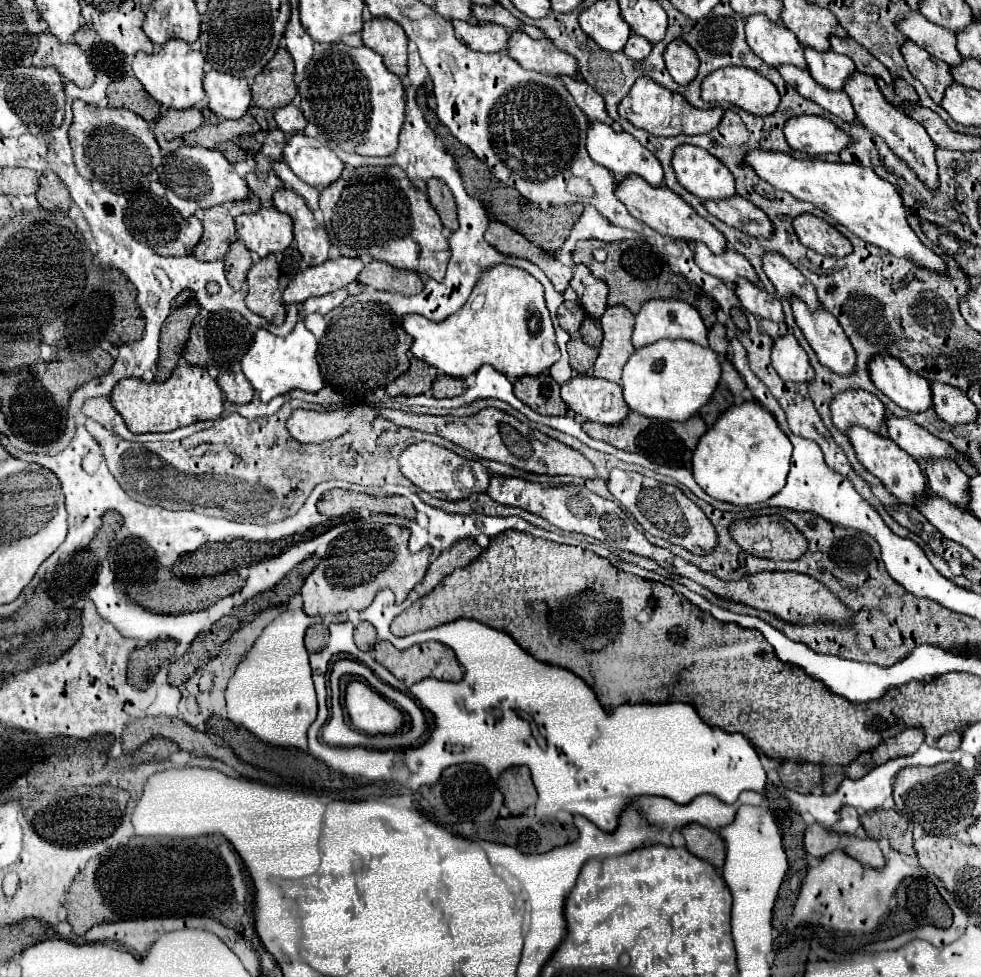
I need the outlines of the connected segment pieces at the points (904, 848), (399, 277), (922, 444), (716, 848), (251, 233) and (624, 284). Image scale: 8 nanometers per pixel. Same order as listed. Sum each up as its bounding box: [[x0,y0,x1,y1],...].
[[860,810,914,854],[358,260,424,296],[886,414,956,464],[682,824,726,868],[236,208,292,258],[572,240,716,328]]

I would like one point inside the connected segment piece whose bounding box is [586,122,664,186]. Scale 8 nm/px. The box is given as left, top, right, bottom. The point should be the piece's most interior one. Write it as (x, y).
(619, 152)

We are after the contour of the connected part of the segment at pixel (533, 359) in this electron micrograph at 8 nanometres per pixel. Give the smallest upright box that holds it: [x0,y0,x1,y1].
[404,264,560,378]

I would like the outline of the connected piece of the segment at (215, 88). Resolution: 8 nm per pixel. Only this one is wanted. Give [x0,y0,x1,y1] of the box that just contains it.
[204,72,252,120]

